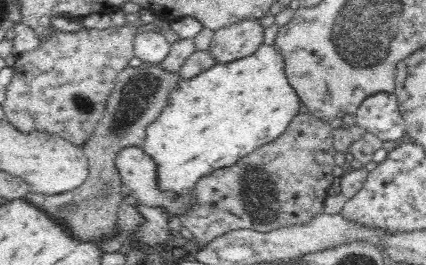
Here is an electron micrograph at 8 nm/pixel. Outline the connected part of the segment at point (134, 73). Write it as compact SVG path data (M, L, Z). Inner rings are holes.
M156 64L124 67L114 82L103 117L98 121L92 138L82 148L89 163L88 179L71 192L56 195L32 192L24 200L37 210L44 211L54 223L64 227L70 237L82 243L99 244L116 237L119 206L128 196L120 171L116 168L116 158L124 148L143 147L149 124L158 118L166 106L170 90L181 79L179 73L168 73Z

